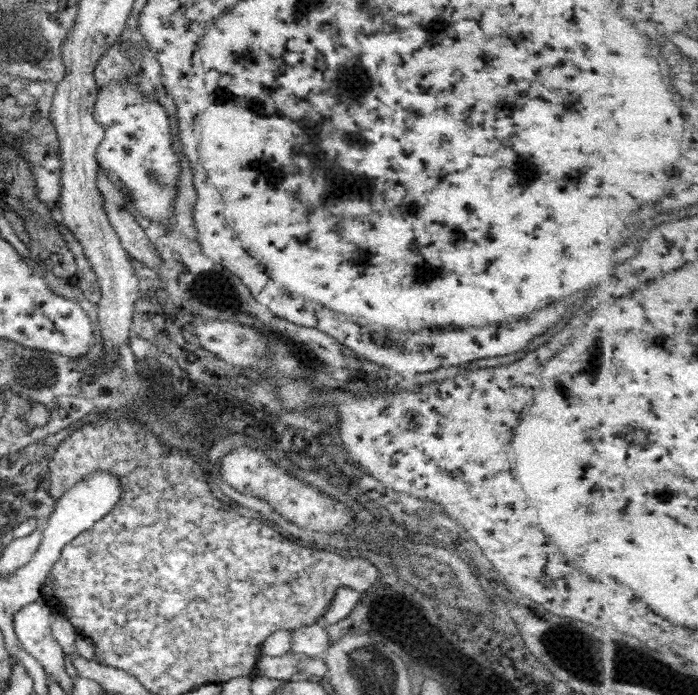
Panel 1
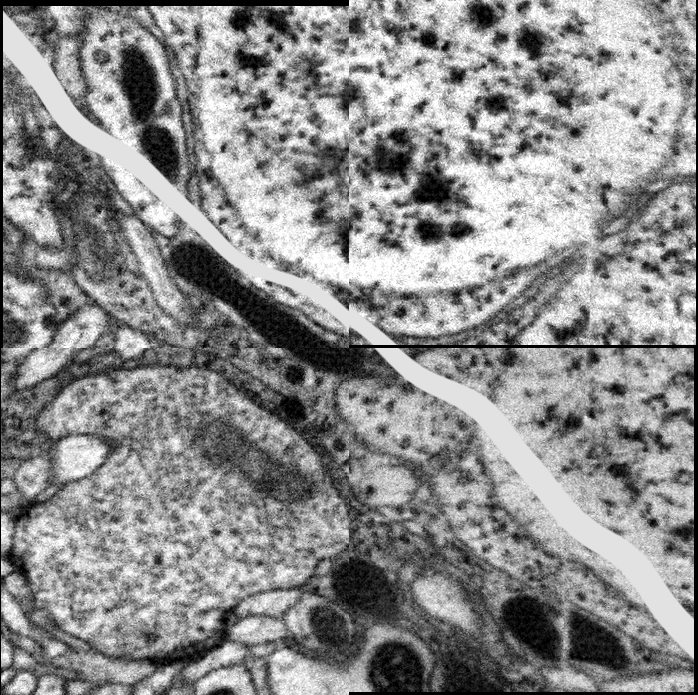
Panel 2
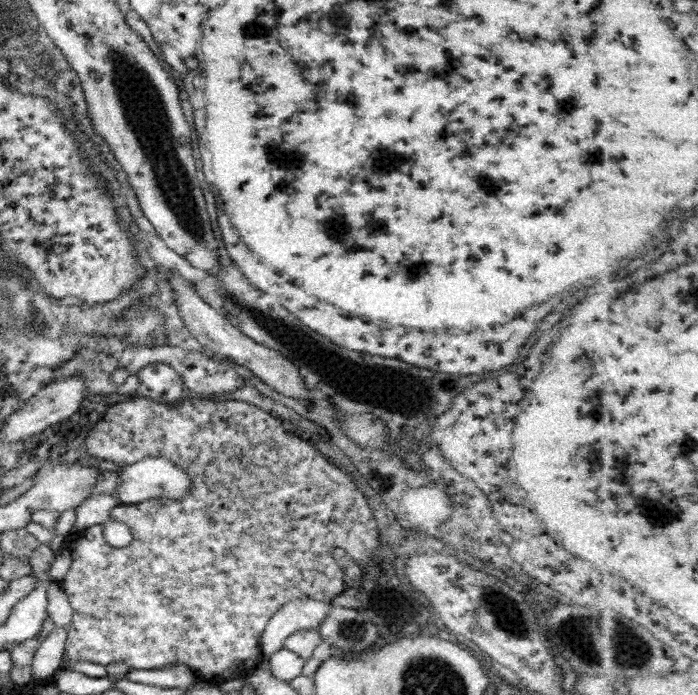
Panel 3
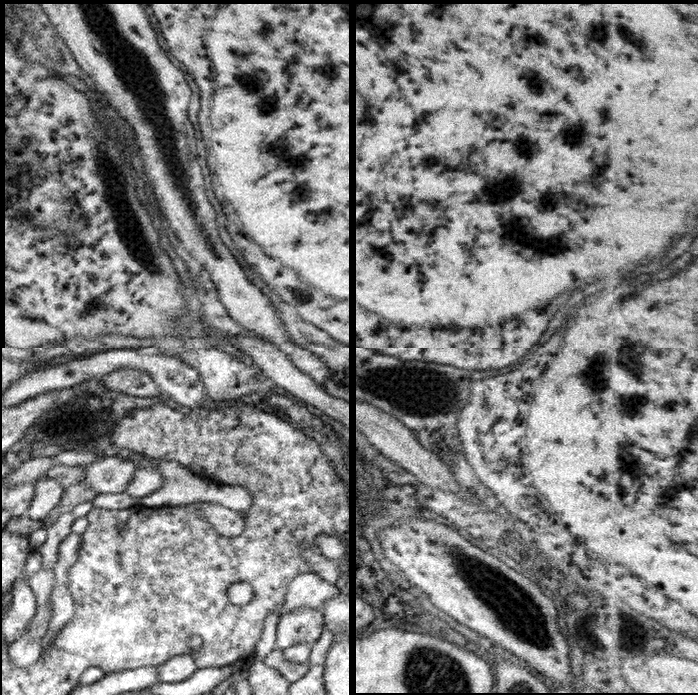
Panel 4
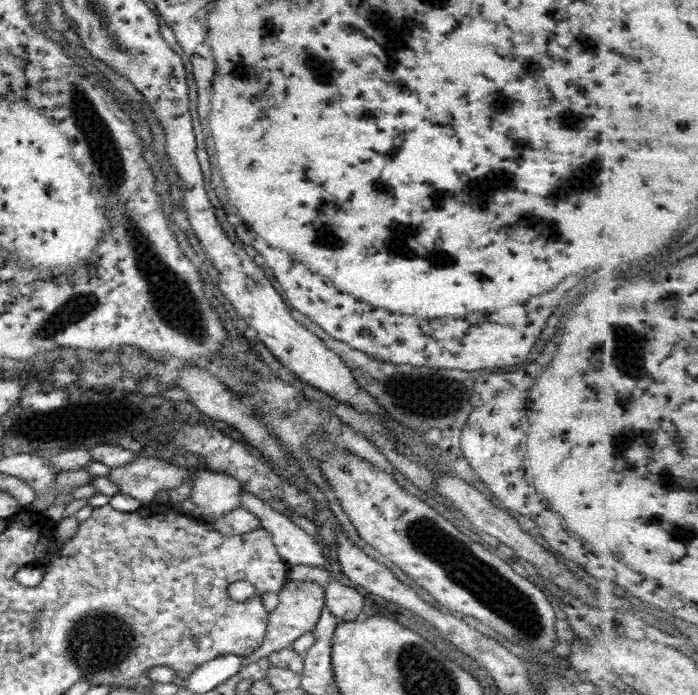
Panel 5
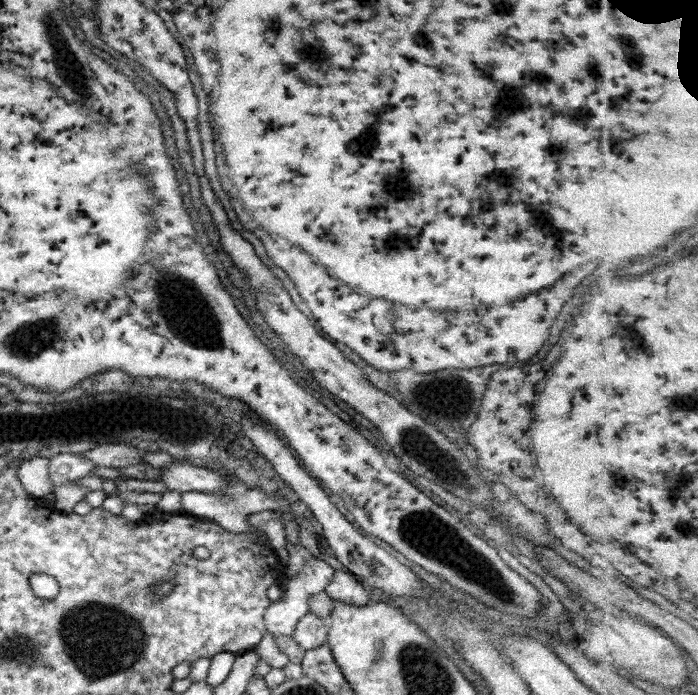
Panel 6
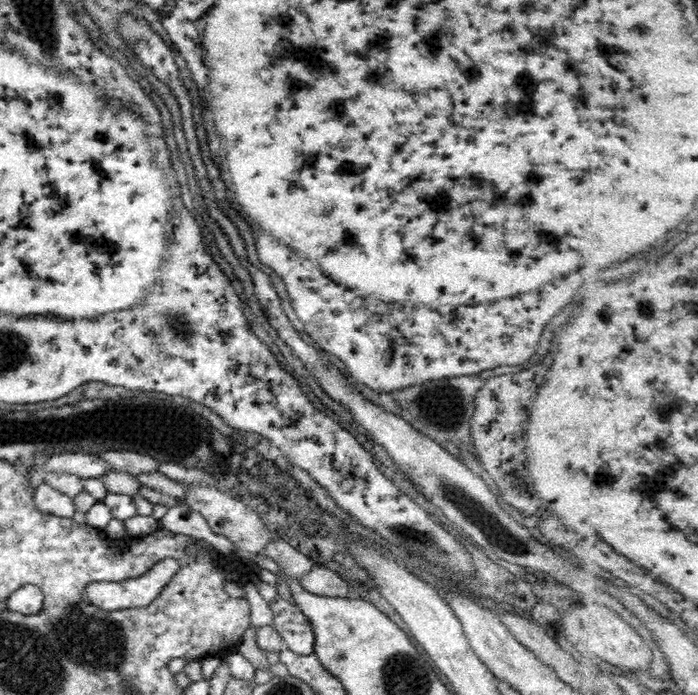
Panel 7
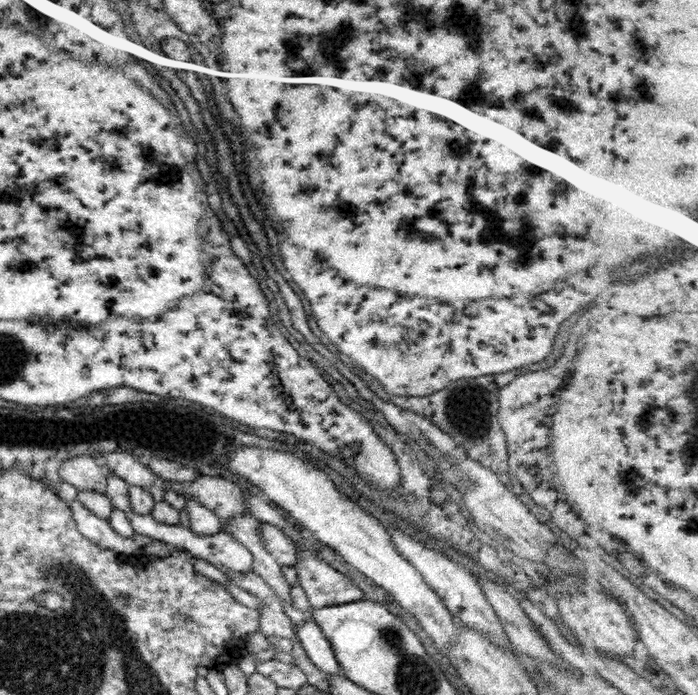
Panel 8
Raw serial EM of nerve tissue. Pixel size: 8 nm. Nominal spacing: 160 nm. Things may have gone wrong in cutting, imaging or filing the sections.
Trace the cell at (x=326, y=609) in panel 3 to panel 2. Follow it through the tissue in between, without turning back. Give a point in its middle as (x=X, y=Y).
(x=275, y=603)

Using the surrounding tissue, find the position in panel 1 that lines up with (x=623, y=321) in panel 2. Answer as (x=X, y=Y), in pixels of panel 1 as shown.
(x=639, y=357)

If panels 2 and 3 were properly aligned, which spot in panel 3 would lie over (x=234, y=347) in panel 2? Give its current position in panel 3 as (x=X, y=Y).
(x=257, y=371)

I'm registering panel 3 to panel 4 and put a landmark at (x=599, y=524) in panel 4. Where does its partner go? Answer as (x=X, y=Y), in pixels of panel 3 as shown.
(x=593, y=526)

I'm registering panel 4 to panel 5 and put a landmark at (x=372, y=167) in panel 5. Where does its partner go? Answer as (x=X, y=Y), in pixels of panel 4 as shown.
(x=379, y=171)

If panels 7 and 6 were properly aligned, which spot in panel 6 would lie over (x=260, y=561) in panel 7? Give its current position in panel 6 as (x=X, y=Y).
(x=277, y=556)

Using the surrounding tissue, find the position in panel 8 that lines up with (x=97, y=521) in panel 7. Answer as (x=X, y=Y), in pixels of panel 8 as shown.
(x=115, y=525)

